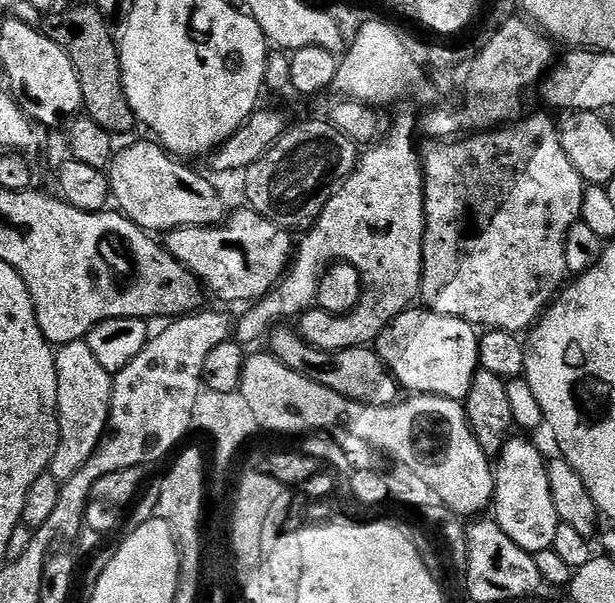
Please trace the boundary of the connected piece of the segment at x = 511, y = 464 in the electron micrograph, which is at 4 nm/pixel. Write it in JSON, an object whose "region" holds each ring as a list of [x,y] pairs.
{"region":[[[512,436],[507,439],[503,451],[494,459],[495,496],[493,499],[493,521],[521,548],[530,554],[550,550],[556,539],[560,524],[557,508],[553,508],[553,492],[549,492],[547,475],[548,459],[530,442],[530,437]]]}

